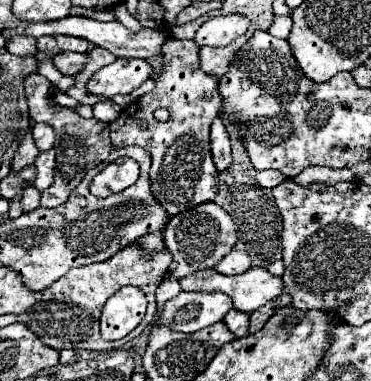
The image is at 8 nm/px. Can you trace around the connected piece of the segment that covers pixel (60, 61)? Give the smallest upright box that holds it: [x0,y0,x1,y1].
[35,51,87,74]

